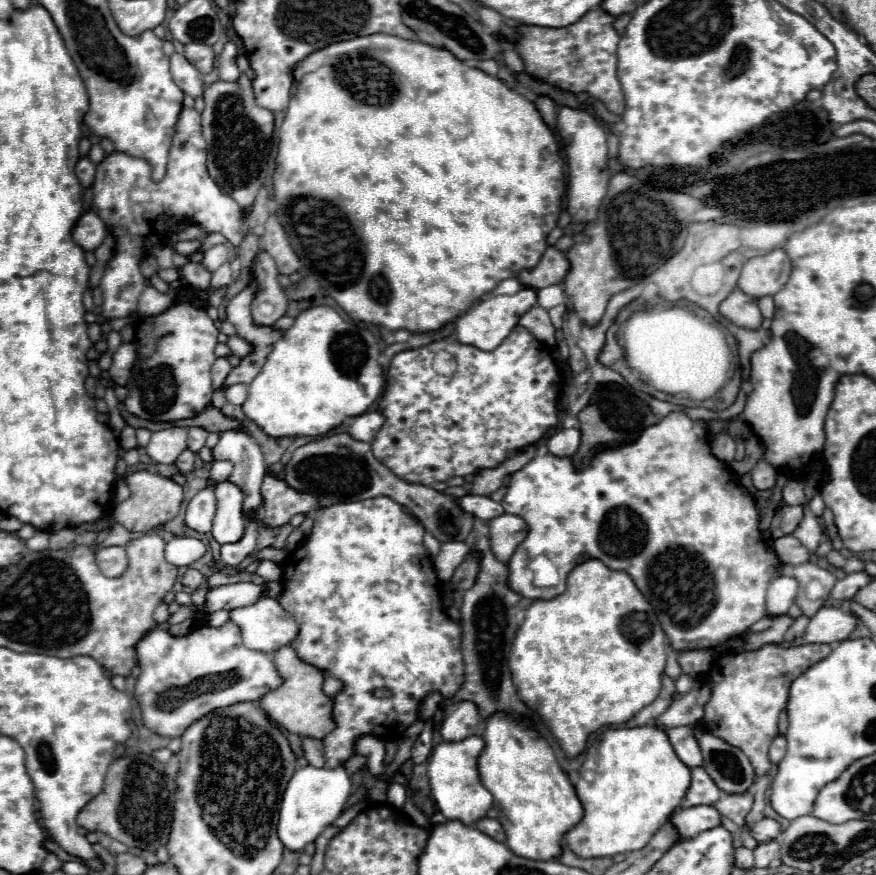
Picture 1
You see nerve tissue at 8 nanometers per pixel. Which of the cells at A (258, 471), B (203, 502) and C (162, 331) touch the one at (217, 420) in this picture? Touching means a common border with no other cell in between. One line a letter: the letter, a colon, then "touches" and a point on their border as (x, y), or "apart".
A: touches (229, 429)
B: apart
C: touches (193, 416)

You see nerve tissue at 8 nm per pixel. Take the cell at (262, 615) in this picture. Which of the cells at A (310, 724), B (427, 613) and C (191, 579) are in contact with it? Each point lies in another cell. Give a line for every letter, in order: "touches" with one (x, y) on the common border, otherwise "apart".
A: touches (280, 647)
B: touches (293, 619)
C: apart

